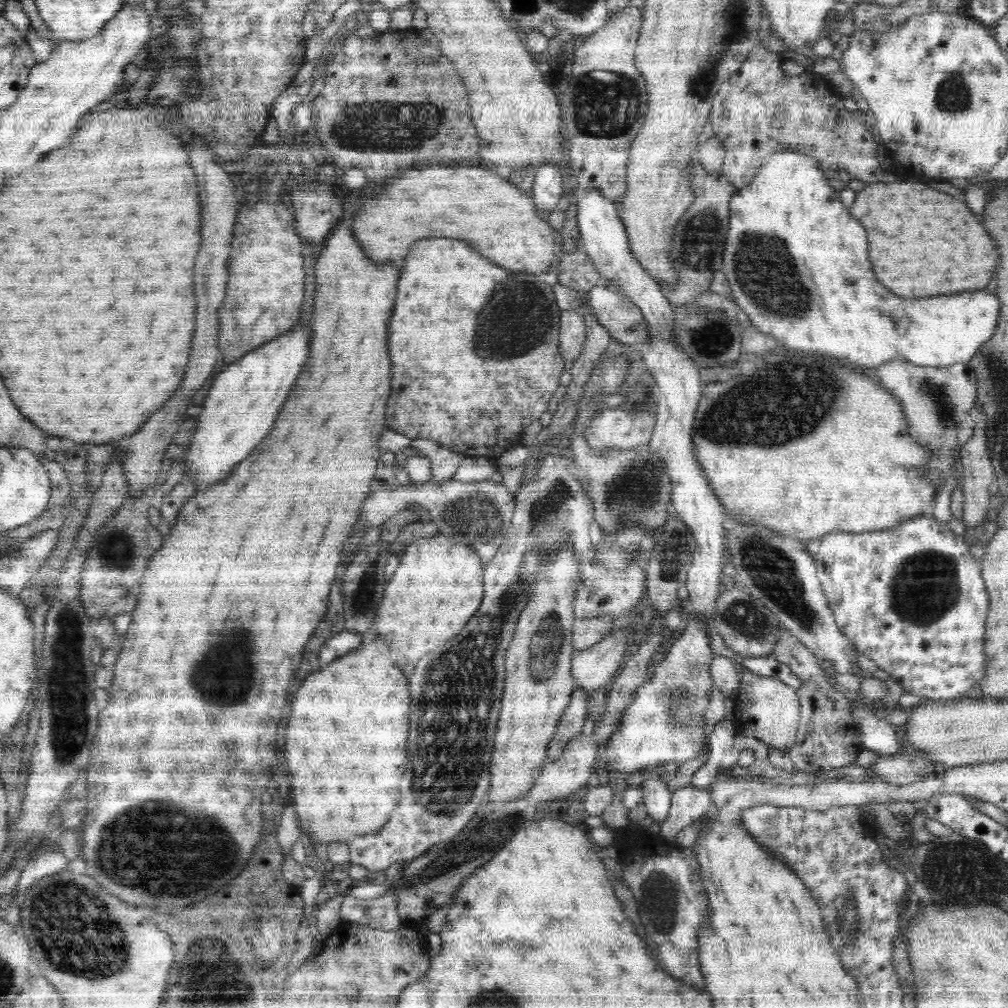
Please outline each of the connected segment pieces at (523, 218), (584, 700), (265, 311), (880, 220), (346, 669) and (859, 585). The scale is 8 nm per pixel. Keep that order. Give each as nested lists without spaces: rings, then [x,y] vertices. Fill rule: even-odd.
[[[478,161],[462,165],[428,165],[428,168],[422,168],[422,172],[418,168],[402,170],[388,182],[388,192],[386,188],[382,188],[380,192],[376,190],[372,194],[366,194],[366,198],[362,198],[360,202],[360,212],[354,216],[352,228],[368,258],[380,264],[396,262],[396,258],[406,256],[410,246],[420,238],[450,236],[466,240],[474,250],[482,252],[482,256],[494,260],[496,264],[502,264],[502,268],[544,276],[552,265],[557,247],[561,245],[560,232],[553,230],[547,220],[540,219],[530,193],[514,186],[506,179],[505,174],[483,166]]]
[[[576,687],[571,694],[570,702],[562,713],[561,721],[553,739],[549,743],[547,762],[556,760],[569,746],[570,740],[579,736],[584,728],[585,719],[590,713],[590,698],[586,689]]]
[[[279,200],[278,204],[244,201],[244,206],[240,207],[228,262],[226,298],[218,308],[218,346],[226,364],[240,360],[247,352],[292,330],[294,322],[300,318],[304,300],[302,239],[296,233],[292,212]]]
[[[870,184],[864,190],[858,191],[856,202],[849,208],[852,218],[860,220],[860,224],[868,232],[868,252],[878,282],[900,298],[914,300],[964,290],[978,290],[990,282],[994,270],[997,271],[996,266],[999,267],[1000,251],[996,248],[998,245],[994,244],[994,240],[976,220],[976,216],[966,208],[966,204],[948,194],[926,188],[924,184]]]
[[[374,640],[340,656],[307,676],[294,694],[286,728],[286,760],[292,778],[294,806],[303,835],[319,844],[350,842],[362,834],[378,832],[400,796],[410,791],[412,772],[408,770],[408,710],[410,694],[402,666],[392,662],[386,642]]]
[[[928,511],[911,519],[898,523],[895,527],[866,532],[832,532],[819,538],[818,552],[813,554],[817,564],[817,575],[821,582],[825,597],[828,599],[830,608],[832,609],[835,621],[844,633],[846,638],[855,646],[857,652],[874,660],[878,669],[888,672],[889,676],[894,678],[903,690],[920,698],[926,698],[930,701],[938,701],[940,699],[964,699],[966,694],[975,685],[977,686],[985,675],[986,658],[984,658],[984,624],[986,624],[986,614],[988,614],[988,594],[984,588],[981,575],[981,563],[971,554],[964,552],[964,564],[958,568],[958,572],[954,572],[954,568],[948,570],[948,564],[944,566],[944,572],[932,572],[932,566],[936,566],[936,542],[944,542],[944,550],[946,554],[954,552],[954,548],[958,546],[946,546],[946,542],[964,542],[965,537],[954,534],[945,522],[938,521]]]

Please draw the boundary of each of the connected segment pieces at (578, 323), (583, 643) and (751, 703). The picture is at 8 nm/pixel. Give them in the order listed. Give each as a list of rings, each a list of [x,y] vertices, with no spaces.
[[[578,309],[561,311],[558,350],[568,366],[576,362],[582,352],[587,318],[588,316]]]
[[[600,615],[591,619],[575,619],[572,628],[572,645],[575,652],[586,650],[597,643],[612,628],[612,617]]]
[[[742,670],[738,701],[736,701],[733,724],[741,736],[756,738],[771,749],[788,752],[795,746],[801,720],[800,703],[796,689],[777,678],[758,676]]]

